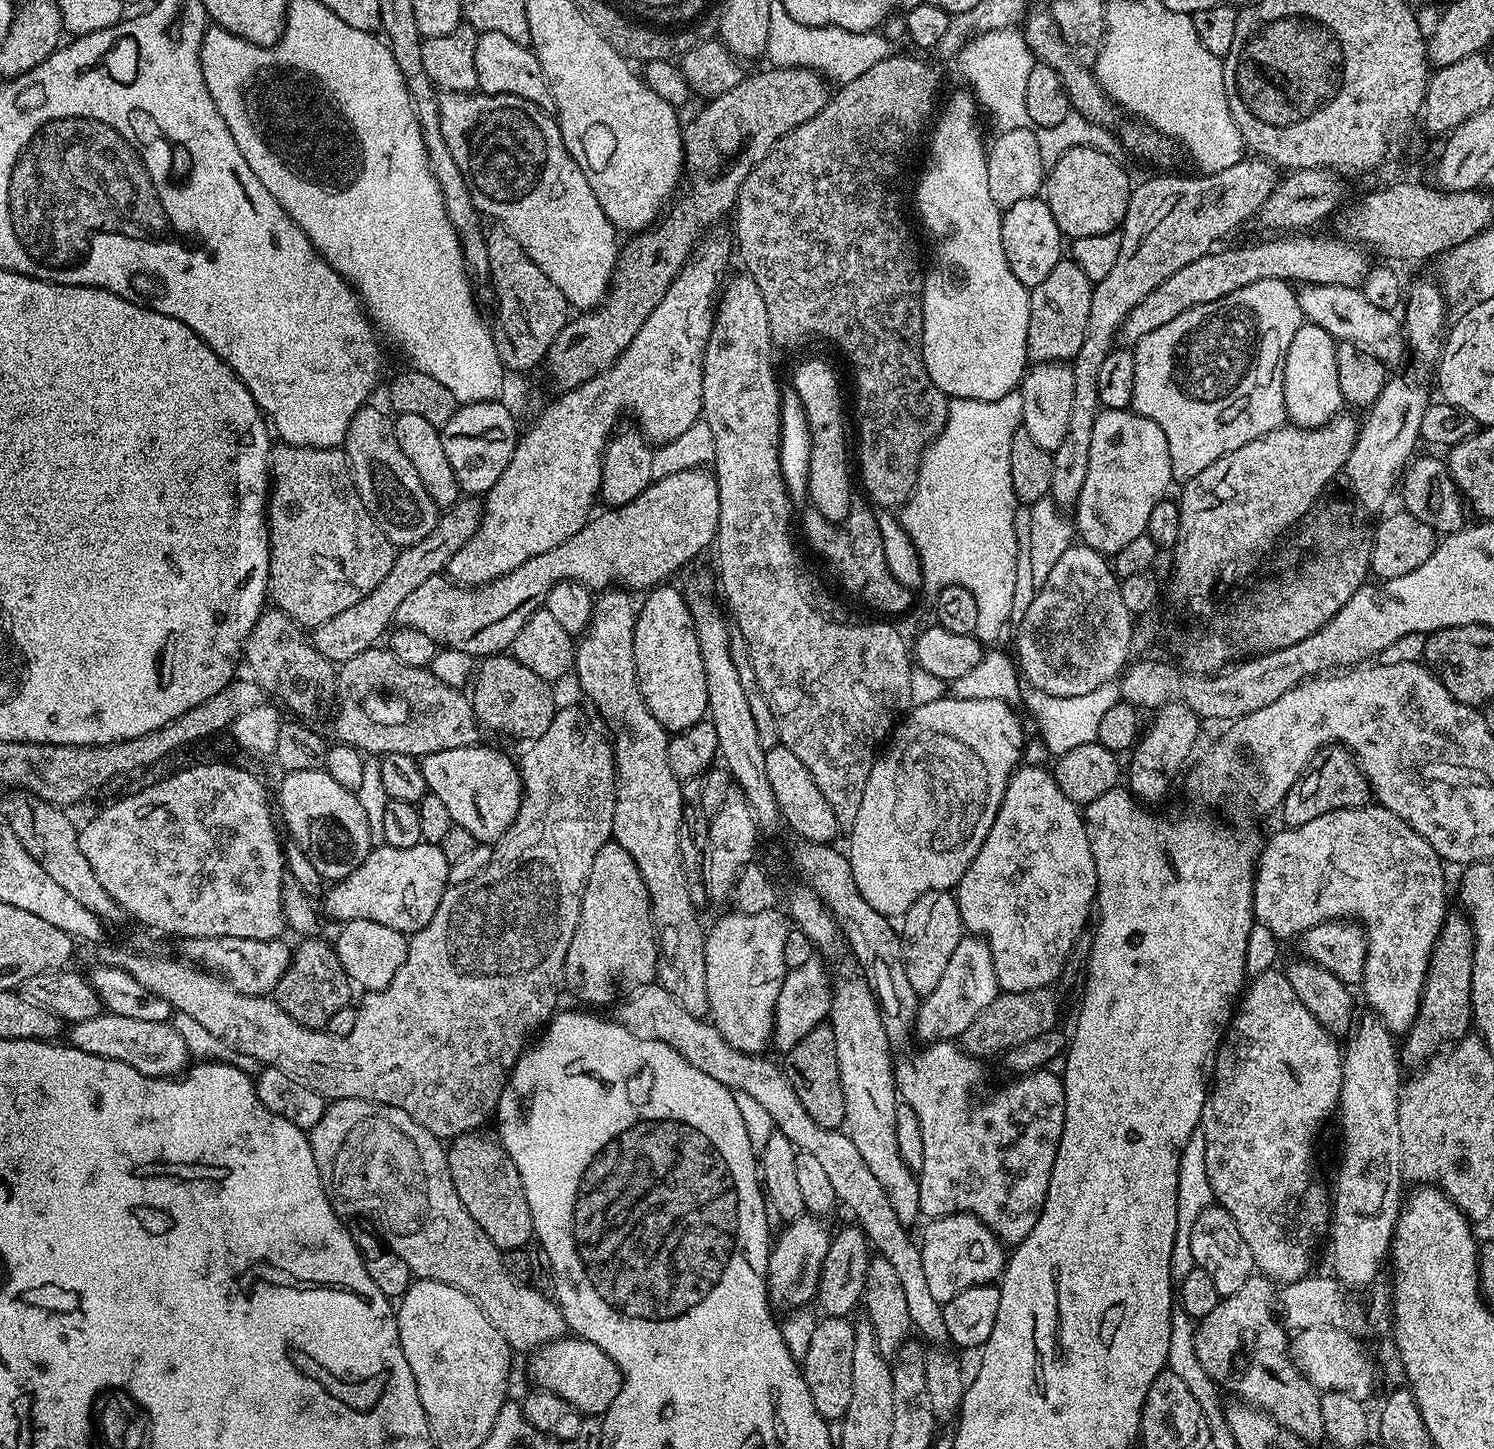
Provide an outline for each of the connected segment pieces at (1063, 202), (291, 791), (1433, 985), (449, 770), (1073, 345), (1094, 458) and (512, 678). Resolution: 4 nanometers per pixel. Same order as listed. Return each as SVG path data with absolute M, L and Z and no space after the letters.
M1070 148L1046 172L1042 198L1054 214L1061 233L1068 238L1086 238L1090 234L1115 232L1124 223L1124 215L1132 197L1133 181L1128 181L1124 168L1108 152L1100 148Z
M323 768L284 772L281 777L278 812L284 815L284 824L292 835L289 836L291 843L297 844L302 854L310 858L314 870L325 881L335 882L354 874L374 847L366 814L356 793L334 782Z
M1460 910L1449 911L1436 939L1428 963L1426 982L1412 1029L1402 1040L1402 1056L1415 1066L1436 1055L1445 1046L1464 1039L1472 1024L1472 971L1474 970L1474 934L1472 921Z
M480 747L438 750L420 760L420 770L428 791L438 794L438 799L449 808L453 825L470 830L481 844L492 844L502 839L516 820L522 785L515 759L511 760L504 752Z
M1062 258L1050 275L1038 282L1028 294L1030 302L1030 330L1028 358L1032 362L1071 362L1075 360L1082 338L1086 338L1086 321L1090 319L1090 298L1094 282L1082 274L1070 258Z
M1106 408L1097 412L1090 441L1090 467L1086 469L1086 482L1082 482L1082 494L1074 506L1074 513L1076 512L1074 528L1078 533L1079 539L1096 552L1101 552L1105 558L1115 557L1116 553L1122 550L1122 546L1126 546L1129 542L1134 542L1134 538L1147 533L1148 523L1150 522L1150 510L1154 510L1154 506L1158 506L1158 502L1169 495L1168 487L1173 487L1173 484L1170 446L1166 446L1166 434L1162 434L1162 426L1158 426L1158 422L1154 422L1145 416L1140 416L1135 410L1125 410L1123 408Z
M511 654L483 657L475 669L474 683L471 688L470 699L472 701L472 709L476 715L477 725L484 730L489 728L492 732L501 732L504 736L521 736L524 742L542 738L542 734L546 734L550 722L554 722L558 711L556 696L552 693L553 685L549 681L543 680L538 674L534 674L534 670L529 670L527 666L522 666L522 662L518 662L515 656Z

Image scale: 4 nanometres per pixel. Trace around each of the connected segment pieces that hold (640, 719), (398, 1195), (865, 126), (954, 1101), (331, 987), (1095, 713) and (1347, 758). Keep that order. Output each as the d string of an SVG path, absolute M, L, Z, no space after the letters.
M604 590L595 597L592 606L592 621L588 624L587 632L583 633L582 639L576 644L576 663L574 665L574 677L580 683L580 688L584 691L586 699L592 703L592 708L598 715L604 719L603 727L606 729L607 735L612 742L612 756L616 759L616 805L614 806L614 826L612 834L615 843L622 846L622 850L626 850L626 854L630 854L630 858L634 858L634 866L638 866L638 874L642 874L642 882L646 882L646 890L650 898L650 906L652 907L652 922L656 930L656 942L658 945L658 955L656 958L656 975L658 983L663 988L670 990L670 994L674 994L674 998L678 1002L682 1002L682 1006L686 1006L686 1010L690 1014L694 1014L694 1018L699 1020L705 1019L708 1016L708 999L706 998L706 958L704 957L704 942L706 935L705 925L700 925L700 916L698 906L694 902L690 902L690 890L688 889L688 878L684 874L684 867L680 861L680 851L678 850L678 830L682 822L682 814L686 810L684 799L682 798L682 790L680 789L682 781L674 774L674 770L670 770L670 758L668 757L668 742L670 733L665 730L658 722L658 718L654 718L654 714L650 714L650 710L646 706L646 702L642 698L642 690L638 682L638 674L634 666L634 626L636 625L637 609L632 608L632 600L627 591L624 590Z
M354 1098L333 1100L325 1107L322 1118L318 1118L318 1122L308 1132L308 1141L314 1150L314 1162L318 1162L318 1174L322 1178L326 1198L336 1211L336 1215L341 1218L363 1218L373 1225L380 1224L380 1228L378 1227L380 1239L388 1245L390 1250L394 1250L394 1254L398 1254L398 1258L402 1258L402 1262L406 1262L406 1266L410 1266L413 1277L421 1280L446 1282L450 1286L462 1290L462 1294L469 1296L482 1310L482 1314L486 1314L486 1318L490 1318L490 1322L494 1322L494 1330L498 1330L498 1334L502 1334L502 1338L506 1338L513 1353L531 1354L542 1345L559 1340L565 1335L566 1325L564 1315L560 1312L560 1305L556 1303L555 1299L549 1298L545 1293L529 1286L525 1281L514 1279L506 1270L501 1249L496 1248L494 1242L490 1242L490 1238L486 1238L486 1230L482 1230L482 1226L478 1226L478 1222L474 1222L474 1218L470 1218L470 1210L466 1210L466 1206L462 1206L462 1198L458 1198L458 1190L454 1190L454 1182L448 1169L448 1154L441 1137L430 1134L430 1130L426 1130L426 1126L414 1122L414 1118L410 1118L410 1114L406 1114L406 1110L398 1110L394 1106L385 1104L375 1104L369 1100L355 1100Z
M889 54L889 56L888 56L888 57L887 57L887 58L885 58L885 59L884 59L884 60L883 60L883 61L882 61L882 62L877 62L877 63L876 63L876 65L875 65L875 66L870 66L870 70L866 70L866 74L858 74L858 78L854 78L854 79L853 79L853 80L851 80L851 81L850 81L850 82L846 82L846 83L845 83L845 84L841 84L841 85L839 85L839 87L837 87L837 88L836 88L836 89L835 89L835 92L834 92L834 95L833 95L833 96L832 96L832 97L831 97L831 99L829 99L829 101L828 101L828 104L827 104L827 105L826 105L826 106L822 106L822 110L818 110L818 114L814 114L814 118L810 118L810 122L802 122L802 126L798 126L798 127L797 127L797 128L796 128L796 129L794 129L794 131L793 131L793 132L788 132L788 133L786 133L786 134L785 134L785 136L784 136L784 137L782 137L782 139L781 139L781 140L780 140L780 141L778 141L778 143L776 143L776 147L774 147L774 148L772 148L772 149L770 149L770 151L768 151L768 153L767 153L767 154L766 154L766 158L762 158L762 162L758 162L758 163L757 163L757 164L756 164L756 165L755 165L755 166L754 166L754 170L750 170L750 174L749 174L749 175L748 175L748 177L747 177L747 178L746 178L746 182L742 182L742 186L741 186L741 187L740 187L740 189L739 189L739 190L738 190L738 198L737 198L737 199L736 199L736 207L735 207L735 209L734 209L734 217L735 217L735 216L736 216L736 236L735 236L735 235L734 235L734 244L735 244L735 247L736 247L736 248L737 248L737 249L738 249L738 260L739 260L739 256L740 256L740 260L741 260L741 262L742 262L742 263L744 263L744 268L743 268L743 271L744 271L744 272L745 272L745 273L747 273L747 275L750 275L750 276L752 276L752 277L753 277L753 278L754 278L754 282L758 282L758 290L762 290L762 298L763 298L763 300L764 300L764 301L766 301L766 318L767 318L767 319L768 319L768 321L769 321L769 322L770 322L770 334L771 334L771 335L772 335L772 343L773 343L773 345L775 345L775 347L776 347L776 348L777 348L777 349L780 349L780 348L788 348L788 347L790 347L790 346L791 346L791 344L808 344L808 343L810 343L810 342L811 342L811 340L825 340L825 342L826 342L826 343L828 343L828 344L833 344L833 346L834 346L834 347L836 347L836 348L837 348L837 350L838 350L838 351L840 351L840 352L841 352L841 354L842 354L842 355L844 355L844 360L845 360L845 362L846 362L846 363L848 363L848 364L849 364L849 366L850 366L850 367L852 367L852 380L853 380L853 382L854 382L854 383L856 383L856 432L857 432L857 434L858 434L858 435L860 435L860 472L859 472L859 468L858 468L858 480L859 480L859 483L860 483L860 480L861 480L861 482L862 482L862 483L864 483L864 488L865 488L865 490L866 490L866 491L868 491L868 496L869 496L869 498L868 498L868 497L867 497L867 499L868 499L868 500L869 500L869 501L871 501L871 503L872 503L872 504L873 504L873 505L876 505L876 504L881 504L881 506L882 506L882 507L884 507L884 508L893 508L893 510L896 510L896 509L899 509L899 508L900 508L900 507L901 507L901 506L903 506L903 504L904 504L904 503L905 503L905 502L906 502L906 501L908 501L908 499L909 499L909 498L911 498L911 497L912 497L912 491L914 491L914 489L916 489L916 479L917 479L917 478L918 478L918 470L919 470L919 469L920 469L920 459L921 459L921 458L923 458L923 456L924 456L924 451L925 451L925 450L926 450L926 449L927 449L927 448L928 448L928 446L929 446L929 444L931 444L931 443L932 443L932 441L934 441L934 440L936 440L936 439L937 439L937 438L938 438L938 434L939 434L939 433L940 433L940 431L941 431L941 430L942 430L942 429L943 429L943 428L944 428L944 427L945 427L945 426L946 426L946 422L947 422L947 421L948 421L948 405L949 405L949 403L950 403L950 400L949 400L949 397L947 397L947 396L945 396L945 394L944 394L944 392L943 392L943 391L942 391L942 390L938 390L938 386L934 386L934 382L930 382L930 374L926 374L926 366L925 366L925 365L924 365L924 359L923 359L923 358L922 358L922 290L923 290L923 289L924 289L924 274L925 274L925 269L924 269L924 268L923 268L923 267L922 267L922 260L921 260L921 264L920 264L920 252L919 252L919 250L918 250L918 249L916 249L916 240L915 240L915 238L914 238L914 237L912 237L912 232L911 232L911 230L910 230L910 229L908 229L908 224L907 224L907 222L906 222L906 221L904 221L904 216L903 216L903 214L902 214L902 213L900 213L900 208L899 208L899 206L898 206L898 205L896 205L896 200L895 200L895 198L894 198L894 197L892 197L892 192L891 192L891 190L890 190L890 189L888 189L888 188L887 188L887 186L886 186L886 185L884 185L884 175L886 175L886 174L887 174L887 172L888 172L888 171L890 171L890 170L891 170L891 168L892 168L892 156L896 156L896 155L898 155L898 154L899 154L899 152L900 152L900 151L902 151L902 150L903 150L903 148L904 148L904 147L906 147L906 146L907 146L907 144L908 144L908 143L910 143L910 142L911 142L911 140L912 140L912 139L914 139L914 138L915 138L915 136L916 136L916 135L918 135L918 134L919 134L919 132L920 132L920 131L922 131L922 130L923 130L923 128L924 128L924 123L926 123L926 122L927 122L927 120L928 120L928 119L929 119L929 120L928 120L928 123L929 123L929 121L931 121L931 120L932 120L932 119L933 119L933 116L934 116L934 111L933 111L933 112L932 112L932 107L934 107L934 106L935 106L935 104L936 104L936 95L938 95L938 94L939 94L939 92L940 92L940 72L939 72L939 70L938 70L938 69L936 69L936 68L935 68L935 66L934 66L934 65L932 65L932 64L927 64L927 62L926 62L926 61L924 61L924 60L919 60L919 58L918 58L918 57L916 57L916 56L896 56L896 54Z
M938 1040L924 1046L913 1056L895 1061L896 1091L899 1099L918 1114L922 1130L922 1166L918 1169L920 1181L920 1216L935 1218L968 1212L999 1238L1005 1246L1021 1244L1034 1230L1038 1214L1046 1202L1058 1142L1066 1118L1066 1094L1061 1077L1045 1070L1033 1070L1017 1075L1005 1088L997 1090L985 1100L976 1100L972 1083L980 1076L979 1059L964 1051L959 1043Z
M304 938L299 941L300 945L295 945L292 953L292 960L288 963L286 974L282 974L282 978L278 978L278 986L274 993L274 999L278 1002L278 1006L282 1006L282 1010L286 1010L286 1014L290 1014L290 1018L294 1018L294 1022L298 1022L307 1028L327 1029L330 1018L334 1018L334 1014L338 1014L338 1010L349 1007L348 1000L354 993L354 985L349 980L346 970L342 970L342 962L338 962L338 954L335 947L331 943L328 944L321 938Z
M1024 682L1020 686L1019 703L1032 715L1032 720L1040 731L1041 742L1052 751L1053 757L1058 757L1066 754L1066 750L1074 750L1074 746L1093 743L1106 710L1121 703L1121 699L1119 687L1115 683L1098 686L1098 690L1090 690L1090 694L1074 694L1074 698L1058 698L1054 694L1046 694L1046 690L1038 690L1034 685Z
M1330 744L1313 754L1304 773L1296 779L1294 786L1290 786L1282 805L1283 823L1289 828L1297 828L1334 810L1362 808L1369 800L1368 780L1356 763L1355 755L1339 744Z

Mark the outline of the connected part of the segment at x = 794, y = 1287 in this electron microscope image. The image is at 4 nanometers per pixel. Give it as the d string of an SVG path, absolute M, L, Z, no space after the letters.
M805 1214L785 1223L779 1229L780 1237L775 1237L774 1243L771 1245L768 1254L768 1299L773 1309L792 1310L802 1308L812 1303L817 1299L820 1290L820 1271L826 1262L826 1254L832 1245L833 1233L828 1232L828 1228L824 1225L825 1221L821 1217Z

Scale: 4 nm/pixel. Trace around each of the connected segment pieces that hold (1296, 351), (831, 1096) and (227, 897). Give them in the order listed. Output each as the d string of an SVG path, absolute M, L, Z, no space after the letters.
M1303 323L1284 359L1284 415L1298 428L1321 428L1341 415L1344 399L1338 390L1335 340L1317 324Z
M819 1024L798 1046L783 1057L784 1077L794 1086L794 1094L802 1100L802 1106L818 1122L827 1128L844 1128L846 1098L842 1098L842 1078L838 1078L838 1054L834 1050L834 1030L831 1024Z
M196 764L193 768L184 768L181 772L176 772L173 776L168 776L165 780L160 780L157 784L152 784L149 788L144 788L141 792L136 792L133 796L124 796L121 800L116 800L113 804L108 805L97 814L93 820L88 820L78 831L78 846L82 846L82 854L86 854L86 862L90 862L90 867L94 869L94 874L98 878L98 882L102 882L102 890L106 890L106 894L110 894L110 898L114 898L114 902L118 902L121 913L133 916L140 924L145 924L148 928L157 928L160 932L169 932L175 938L252 938L254 940L279 940L286 932L284 922L284 885L286 883L286 865L284 863L284 850L282 840L276 837L276 824L272 821L272 812L274 816L274 808L268 805L268 792L264 789L264 784L252 772L247 772L244 768L235 768L232 764Z

